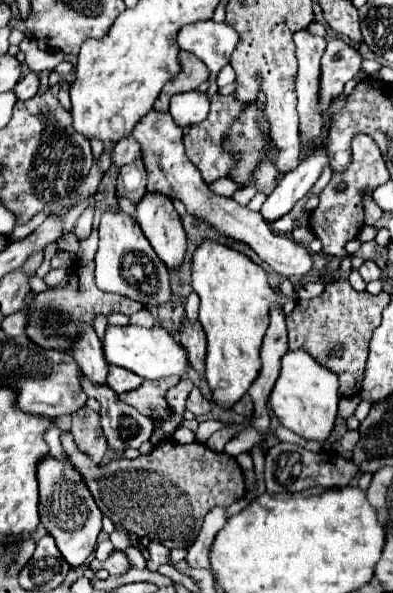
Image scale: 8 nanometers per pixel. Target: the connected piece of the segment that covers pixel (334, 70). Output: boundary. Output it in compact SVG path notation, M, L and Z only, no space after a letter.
M338 35L328 39L320 63L318 113L324 113L330 103L344 91L344 83L360 73L362 55L356 47L344 43Z

